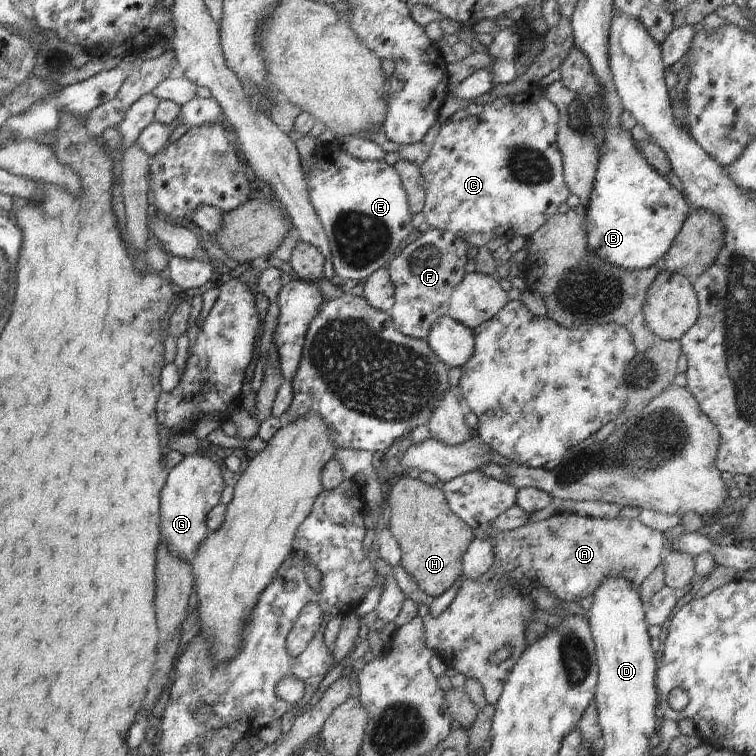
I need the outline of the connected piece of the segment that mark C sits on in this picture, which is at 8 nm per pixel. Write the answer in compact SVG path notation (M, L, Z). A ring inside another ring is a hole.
M534 85L527 87L521 93L497 98L494 102L486 104L484 111L479 115L468 115L462 121L448 120L443 123L438 136L435 138L431 153L419 166L424 179L425 205L421 211L424 213L425 223L432 229L453 232L467 240L471 246L476 247L487 245L492 238L506 238L510 241L514 236L528 238L534 234L543 224L546 224L547 220L558 213L560 204L566 202L571 194L564 178L561 150L557 145L559 120L560 115L556 107L541 95L541 87Z

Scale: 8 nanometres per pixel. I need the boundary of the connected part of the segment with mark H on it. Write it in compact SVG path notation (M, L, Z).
M400 477L392 488L387 488L390 496L386 497L387 524L391 526L391 533L397 540L401 550L401 566L414 577L418 586L432 598L444 594L458 577L463 574L463 556L469 544L475 538L472 527L452 512L444 493L438 487L429 485L419 478Z

